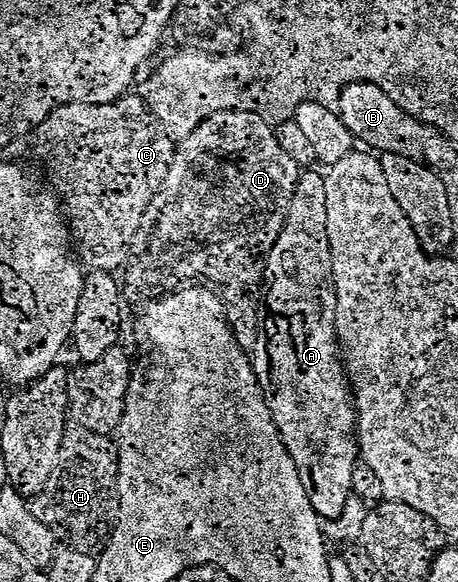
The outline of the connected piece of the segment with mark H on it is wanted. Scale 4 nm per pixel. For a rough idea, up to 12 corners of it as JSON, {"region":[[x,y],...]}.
{"region":[[69,425],[34,516],[99,555],[120,513],[120,452]]}

